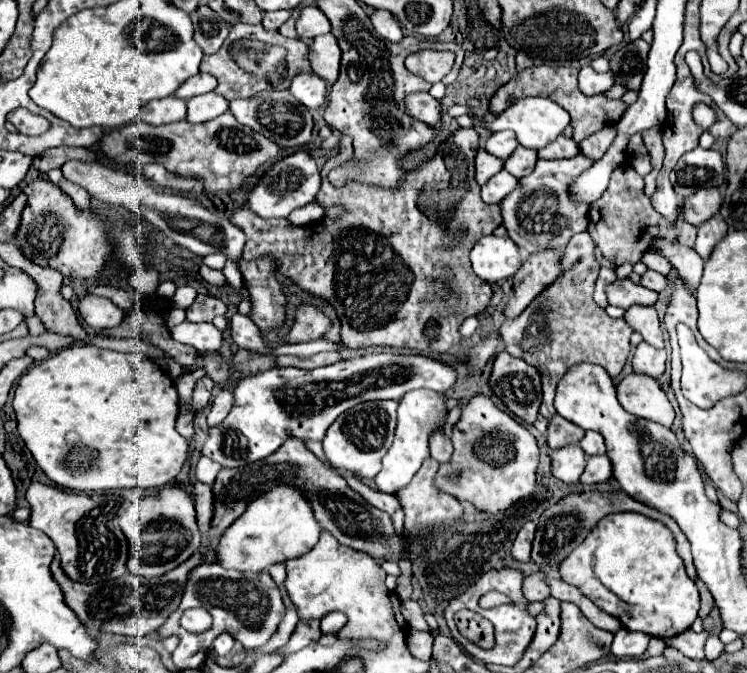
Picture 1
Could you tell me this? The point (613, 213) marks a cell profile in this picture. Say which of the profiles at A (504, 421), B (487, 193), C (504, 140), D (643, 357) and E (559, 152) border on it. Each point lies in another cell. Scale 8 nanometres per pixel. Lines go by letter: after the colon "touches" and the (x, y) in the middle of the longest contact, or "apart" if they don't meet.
A: apart
B: apart
C: apart
D: apart
E: apart

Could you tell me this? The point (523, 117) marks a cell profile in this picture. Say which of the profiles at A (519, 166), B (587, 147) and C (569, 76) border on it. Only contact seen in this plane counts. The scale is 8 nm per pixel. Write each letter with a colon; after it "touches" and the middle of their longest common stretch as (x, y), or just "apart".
A: touches (528, 147)
B: apart
C: touches (540, 96)

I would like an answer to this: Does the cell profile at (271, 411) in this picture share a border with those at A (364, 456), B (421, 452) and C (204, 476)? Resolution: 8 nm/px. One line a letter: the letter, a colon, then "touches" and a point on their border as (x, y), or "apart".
A: touches (352, 407)
B: touches (420, 388)
C: touches (213, 460)

